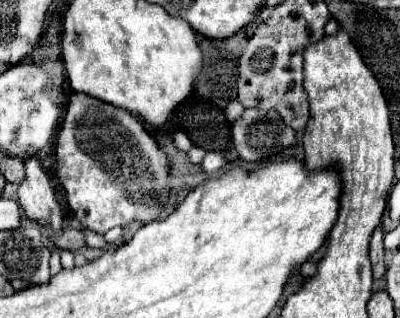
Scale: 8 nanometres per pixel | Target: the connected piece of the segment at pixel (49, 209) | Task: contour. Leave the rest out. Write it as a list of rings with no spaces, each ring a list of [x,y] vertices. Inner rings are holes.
[[[34,157],[24,161],[24,169],[26,177],[18,187],[18,203],[22,205],[24,215],[34,221],[48,221],[56,231],[60,231],[62,207],[56,199],[52,177]]]

